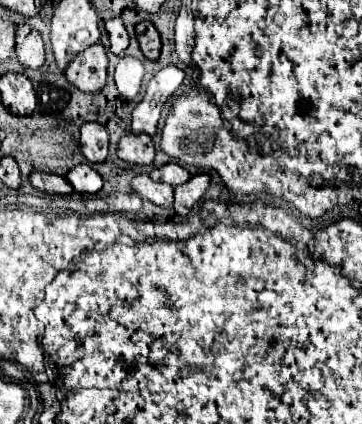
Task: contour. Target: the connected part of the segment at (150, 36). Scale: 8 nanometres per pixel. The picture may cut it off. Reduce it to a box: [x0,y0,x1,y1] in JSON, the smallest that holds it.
[135,21,161,59]

